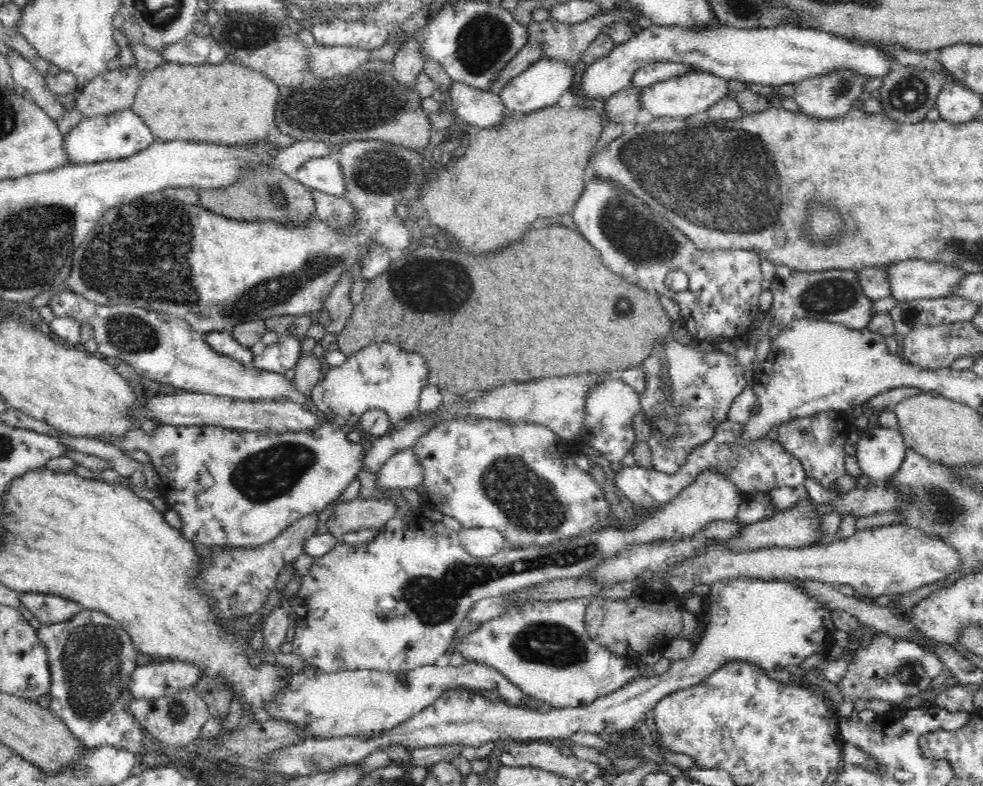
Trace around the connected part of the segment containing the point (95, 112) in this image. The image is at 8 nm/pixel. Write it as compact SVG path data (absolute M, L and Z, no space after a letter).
M118 67L114 70L106 69L96 78L89 80L88 84L78 88L74 93L76 98L75 108L83 115L83 119L90 119L96 116L104 116L121 112L131 108L138 92L142 77L140 77L139 68Z

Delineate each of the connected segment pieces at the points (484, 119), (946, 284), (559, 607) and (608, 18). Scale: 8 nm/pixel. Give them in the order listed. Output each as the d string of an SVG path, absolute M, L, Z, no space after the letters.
M452 82L452 88L443 99L459 120L480 129L498 127L510 114L504 109L499 94L462 82Z
M912 259L884 266L891 295L906 302L922 298L953 296L953 290L966 276L961 268L943 262Z
M635 580L624 581L596 594L593 598L570 598L570 600L550 600L550 602L518 605L499 618L482 623L477 630L460 640L460 645L454 653L448 650L446 656L460 654L465 661L478 661L495 668L512 684L515 684L515 688L520 689L527 696L552 704L554 709L586 706L597 698L618 690L638 675L644 675L644 677L659 675L666 672L671 665L671 661L664 657L655 664L653 669L640 669L638 663L626 664L624 660L610 653L605 647L592 641L586 632L585 611L593 599L601 596L614 598L614 600L626 599L632 596L636 588L637 582Z
M632 7L632 9L634 11L625 11L624 9L616 8L608 11L607 14L600 14L592 19L571 25L547 17L542 22L531 21L525 26L528 29L528 43L539 44L543 50L543 58L561 60L572 66L583 56L586 47L603 32L603 28L610 26L613 22L624 21L629 23L630 21L637 20L642 15L637 8Z

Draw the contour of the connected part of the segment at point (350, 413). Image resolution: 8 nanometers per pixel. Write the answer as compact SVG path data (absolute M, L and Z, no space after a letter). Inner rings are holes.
M376 342L348 356L342 366L330 367L327 377L312 388L311 399L322 412L339 414L345 427L356 424L368 410L384 410L392 429L397 429L418 410L419 394L428 380L422 356L404 352L399 344Z

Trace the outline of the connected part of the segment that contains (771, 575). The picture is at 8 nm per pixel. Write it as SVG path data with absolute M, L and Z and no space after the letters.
M897 523L895 525L883 525L881 527L857 530L851 537L845 539L835 539L829 545L816 544L806 547L778 547L758 548L758 550L748 550L748 552L734 552L729 548L719 546L719 541L708 538L708 544L694 556L678 564L676 568L668 570L669 584L678 598L682 599L686 594L698 585L712 585L714 583L736 579L750 578L762 581L784 581L789 580L816 580L833 585L850 585L858 597L875 600L883 595L902 595L920 587L934 584L942 579L946 579L949 574L959 571L961 560L958 553L945 540L924 534L921 530L911 526Z

